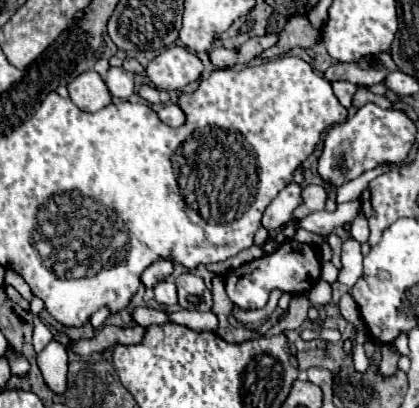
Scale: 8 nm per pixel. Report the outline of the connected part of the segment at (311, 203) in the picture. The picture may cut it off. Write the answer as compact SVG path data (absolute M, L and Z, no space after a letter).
M310 184L302 190L302 198L304 198L304 204L294 210L294 214L292 214L294 218L304 218L316 210L324 210L324 204L328 200L328 188Z

